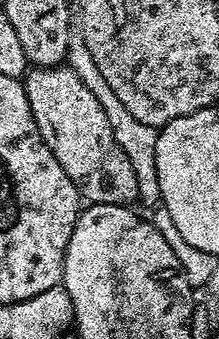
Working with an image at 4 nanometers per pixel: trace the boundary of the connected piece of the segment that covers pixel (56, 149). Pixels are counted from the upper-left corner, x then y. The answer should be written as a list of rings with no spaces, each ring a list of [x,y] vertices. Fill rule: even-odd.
[[[67,64],[49,69],[29,68],[23,83],[34,123],[38,123],[46,147],[62,163],[62,171],[70,175],[70,183],[74,183],[81,198],[94,205],[131,206],[137,200],[138,179],[134,179],[134,167],[130,167],[126,151],[118,147],[118,139],[114,139],[114,131],[106,123],[106,111],[94,99],[94,91],[88,90]]]

